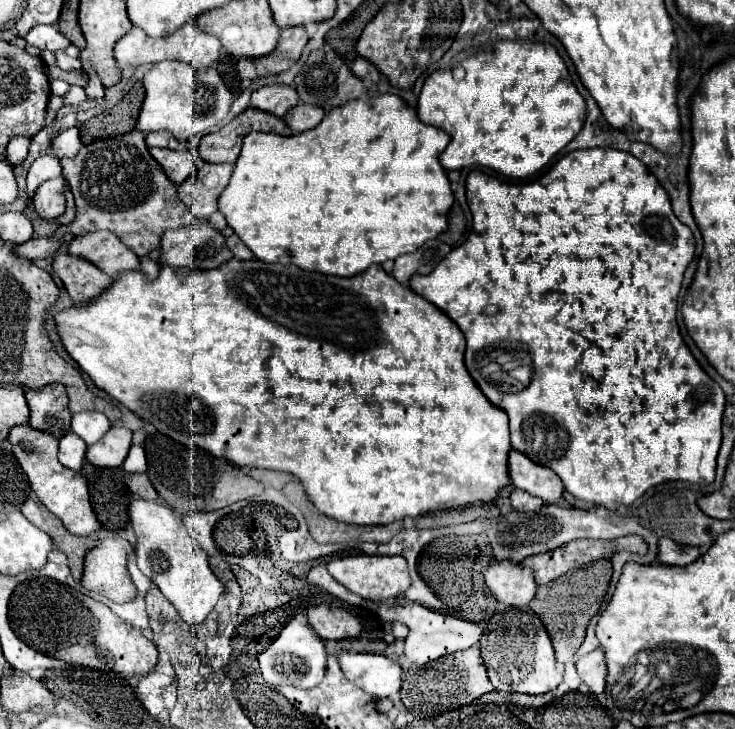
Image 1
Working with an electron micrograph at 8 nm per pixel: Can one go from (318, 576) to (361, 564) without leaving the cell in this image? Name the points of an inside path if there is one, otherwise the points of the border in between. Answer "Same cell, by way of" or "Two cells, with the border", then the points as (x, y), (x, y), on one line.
Two cells, with the border (326, 564), (331, 576), (337, 582), (343, 584), (347, 590), (364, 598), (364, 600)

